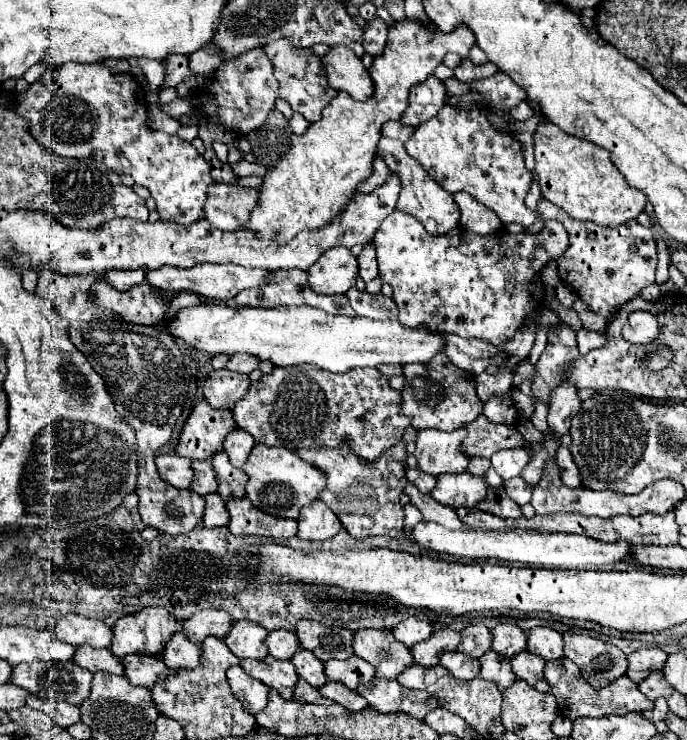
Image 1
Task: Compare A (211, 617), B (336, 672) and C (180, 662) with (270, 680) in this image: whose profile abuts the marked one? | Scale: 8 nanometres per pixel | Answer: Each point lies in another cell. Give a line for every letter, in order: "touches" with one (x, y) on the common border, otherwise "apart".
A: apart
B: apart
C: apart

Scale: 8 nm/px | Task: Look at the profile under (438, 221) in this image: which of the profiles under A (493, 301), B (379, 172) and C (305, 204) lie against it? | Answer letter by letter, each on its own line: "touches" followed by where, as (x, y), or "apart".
A: touches (424, 225)
B: touches (385, 162)
C: touches (376, 146)

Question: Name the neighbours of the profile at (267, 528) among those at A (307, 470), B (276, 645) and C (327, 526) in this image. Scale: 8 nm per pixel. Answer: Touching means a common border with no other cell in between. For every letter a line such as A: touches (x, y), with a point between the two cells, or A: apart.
A: touches (267, 512)
B: apart
C: touches (297, 527)

